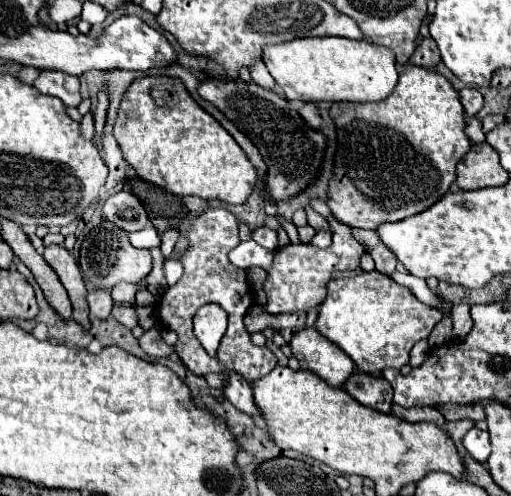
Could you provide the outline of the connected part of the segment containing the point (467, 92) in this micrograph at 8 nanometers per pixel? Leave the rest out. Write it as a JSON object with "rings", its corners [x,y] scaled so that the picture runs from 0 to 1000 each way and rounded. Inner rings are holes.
{"rings":[[[908,175],[900,183],[900,204],[908,212],[912,236],[924,236],[943,220],[943,188],[935,179],[928,179],[928,175]]]}

